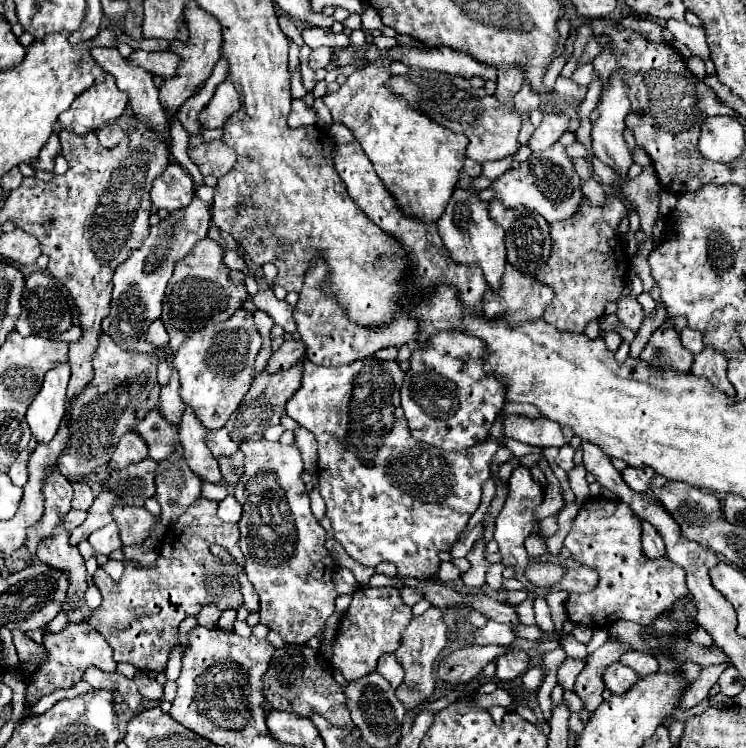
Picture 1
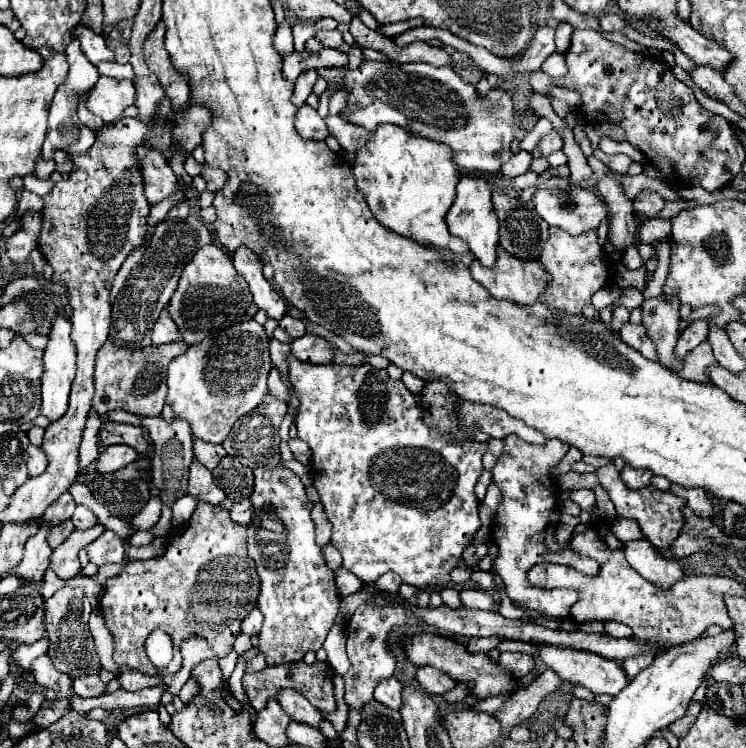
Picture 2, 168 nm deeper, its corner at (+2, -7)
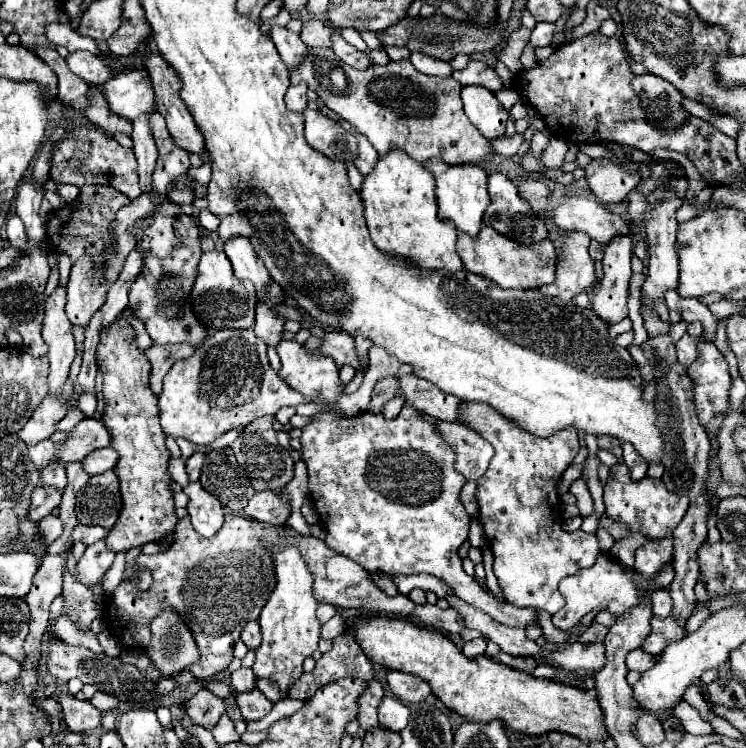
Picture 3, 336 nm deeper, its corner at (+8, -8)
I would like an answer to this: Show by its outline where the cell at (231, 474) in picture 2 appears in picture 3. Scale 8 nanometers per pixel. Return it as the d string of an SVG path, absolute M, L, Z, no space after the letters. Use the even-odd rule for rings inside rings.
M230 446L206 452L206 460L200 472L200 484L204 486L204 490L216 496L228 512L242 510L248 498L252 498L254 494L254 488L246 472L236 462Z

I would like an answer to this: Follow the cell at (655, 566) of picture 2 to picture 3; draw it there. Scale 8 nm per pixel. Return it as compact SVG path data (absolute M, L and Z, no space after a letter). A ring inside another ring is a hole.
M656 590L652 592L652 612L658 618L668 618L672 612L672 598L668 590Z

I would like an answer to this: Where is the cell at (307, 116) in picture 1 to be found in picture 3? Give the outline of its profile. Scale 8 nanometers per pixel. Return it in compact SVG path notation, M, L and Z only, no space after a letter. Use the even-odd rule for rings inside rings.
M306 110L306 140L308 144L336 162L352 164L358 156L358 138L350 130L338 124L338 120L320 114L318 110Z

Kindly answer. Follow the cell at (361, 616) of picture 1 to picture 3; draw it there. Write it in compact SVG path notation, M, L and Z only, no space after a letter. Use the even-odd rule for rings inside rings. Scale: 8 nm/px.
M370 680L368 688L364 690L364 694L360 696L358 704L360 704L360 714L358 714L358 724L364 732L372 732L378 726L378 706L382 702L384 696L384 688L378 680Z

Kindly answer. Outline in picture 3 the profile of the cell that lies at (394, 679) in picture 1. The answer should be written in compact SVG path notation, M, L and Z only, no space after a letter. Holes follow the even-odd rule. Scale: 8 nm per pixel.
M384 696L380 704L380 726L392 732L402 732L408 724L410 710L394 696Z

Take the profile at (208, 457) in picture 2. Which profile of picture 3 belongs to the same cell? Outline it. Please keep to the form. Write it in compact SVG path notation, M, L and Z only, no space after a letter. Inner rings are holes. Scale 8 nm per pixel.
M196 452L194 456L190 456L186 460L186 472L188 472L188 478L190 482L196 482L198 476L200 476L200 468L202 468L202 462L204 462L204 454Z

